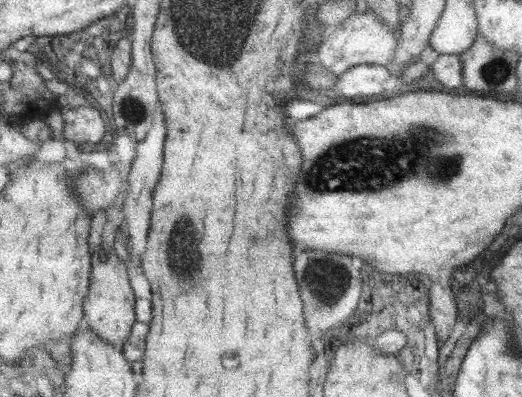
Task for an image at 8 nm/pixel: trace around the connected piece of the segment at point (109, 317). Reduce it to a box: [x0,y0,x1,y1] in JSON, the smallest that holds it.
[84,246,137,351]

